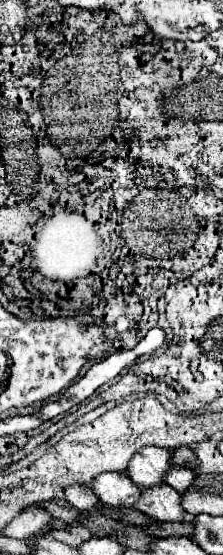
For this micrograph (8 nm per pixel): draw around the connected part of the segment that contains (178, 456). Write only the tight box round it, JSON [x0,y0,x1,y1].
[170,447,198,469]

